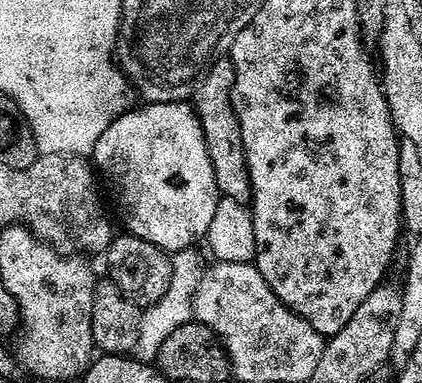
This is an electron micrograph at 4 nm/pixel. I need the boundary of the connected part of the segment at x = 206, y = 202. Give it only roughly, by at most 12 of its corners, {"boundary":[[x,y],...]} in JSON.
{"boundary":[[193,103],[119,114],[92,164],[125,231],[197,245],[220,193]]}

